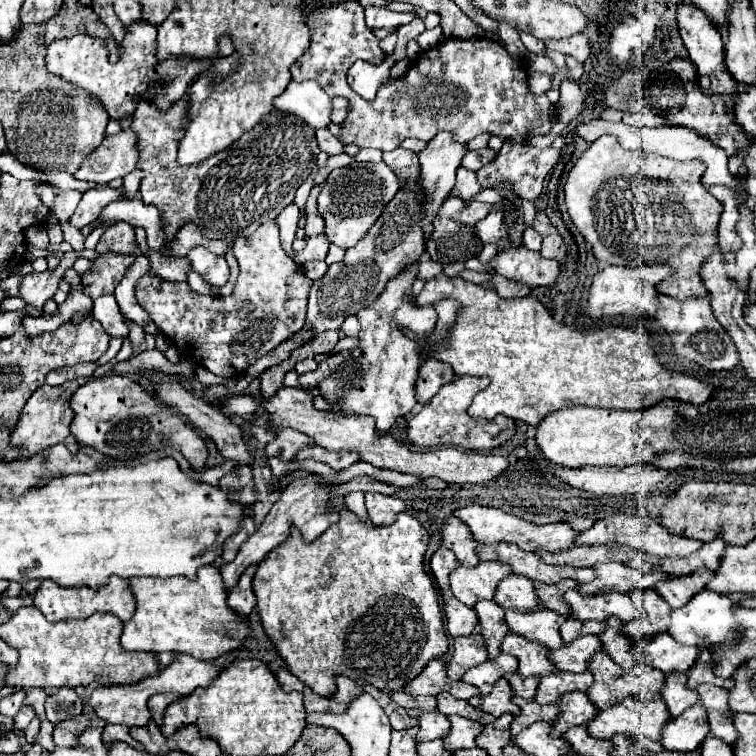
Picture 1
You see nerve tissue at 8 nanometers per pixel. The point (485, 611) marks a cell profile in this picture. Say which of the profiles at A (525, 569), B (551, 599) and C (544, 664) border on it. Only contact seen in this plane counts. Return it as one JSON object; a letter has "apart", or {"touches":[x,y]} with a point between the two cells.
{"A":"apart","B":"apart","C":{"touches":[501,642]}}

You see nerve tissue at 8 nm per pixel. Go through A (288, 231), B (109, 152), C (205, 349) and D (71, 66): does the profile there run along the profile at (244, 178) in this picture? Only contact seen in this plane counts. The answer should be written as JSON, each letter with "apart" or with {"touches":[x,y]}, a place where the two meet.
{"A":{"touches":[282,209]},"B":{"touches":[136,146]},"C":{"touches":[253,232]},"D":{"touches":[135,105]}}

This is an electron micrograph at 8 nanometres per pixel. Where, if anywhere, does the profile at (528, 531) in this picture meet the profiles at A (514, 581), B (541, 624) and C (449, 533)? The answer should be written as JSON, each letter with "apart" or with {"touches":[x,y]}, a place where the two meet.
{"A":"apart","B":"apart","C":{"touches":[467,527]}}

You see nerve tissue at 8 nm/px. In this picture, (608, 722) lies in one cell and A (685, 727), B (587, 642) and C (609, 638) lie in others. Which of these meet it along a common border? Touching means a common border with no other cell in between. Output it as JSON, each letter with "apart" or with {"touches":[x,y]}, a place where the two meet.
{"A":{"touches":[661,730]},"B":"apart","C":"apart"}

